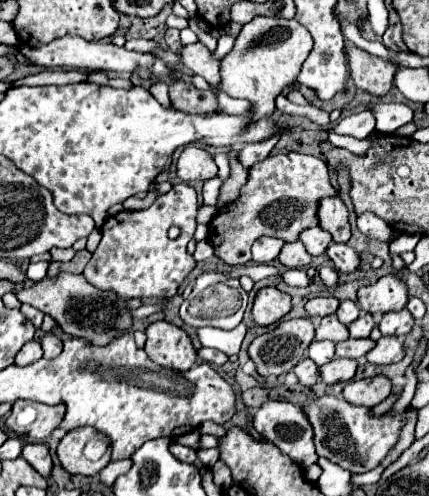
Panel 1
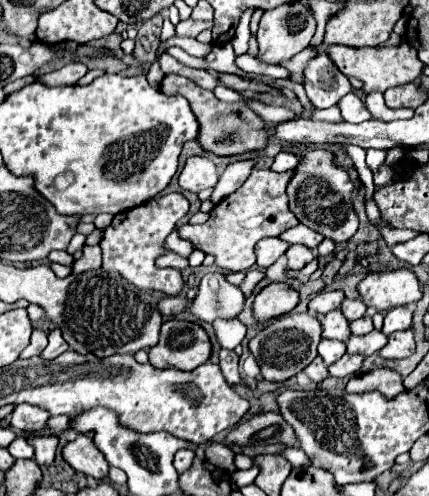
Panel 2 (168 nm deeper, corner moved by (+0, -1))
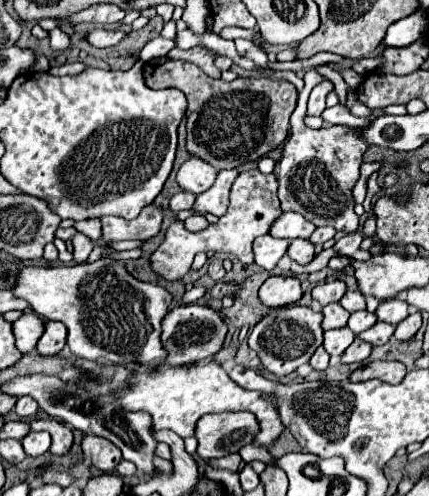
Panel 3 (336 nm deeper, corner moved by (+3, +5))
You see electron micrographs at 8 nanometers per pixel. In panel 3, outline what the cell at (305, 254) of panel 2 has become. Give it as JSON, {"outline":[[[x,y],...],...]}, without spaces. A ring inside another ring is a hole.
{"outline":[[[293,240],[289,244],[287,254],[297,262],[297,264],[309,264],[315,256],[315,246],[309,240]]]}

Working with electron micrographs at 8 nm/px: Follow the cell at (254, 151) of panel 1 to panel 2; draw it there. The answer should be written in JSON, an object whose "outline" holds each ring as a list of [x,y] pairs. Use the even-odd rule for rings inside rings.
{"outline":[[[254,158],[232,162],[232,164],[222,172],[222,176],[220,176],[220,180],[218,180],[218,184],[216,184],[210,200],[212,200],[214,204],[218,204],[218,202],[224,200],[228,194],[236,192],[236,190],[244,184],[244,180],[250,176],[250,172],[252,172],[254,166],[256,166],[256,160],[254,160]]]}

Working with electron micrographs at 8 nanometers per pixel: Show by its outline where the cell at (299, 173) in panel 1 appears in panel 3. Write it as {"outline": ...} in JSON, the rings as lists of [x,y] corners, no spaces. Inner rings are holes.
{"outline":[[[259,170],[241,172],[231,188],[231,204],[229,212],[219,218],[217,224],[209,224],[203,232],[187,232],[183,222],[171,222],[167,228],[167,236],[163,244],[149,256],[151,272],[175,282],[189,274],[193,258],[199,252],[227,252],[237,256],[243,264],[253,264],[253,240],[269,232],[273,220],[281,214],[279,198],[277,198],[277,178],[273,174],[261,174]]]}

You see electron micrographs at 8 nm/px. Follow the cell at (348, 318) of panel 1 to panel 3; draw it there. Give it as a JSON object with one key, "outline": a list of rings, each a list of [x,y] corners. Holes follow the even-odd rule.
{"outline":[[[359,290],[347,292],[347,294],[341,298],[341,306],[343,306],[347,312],[365,310],[365,296],[363,296]]]}

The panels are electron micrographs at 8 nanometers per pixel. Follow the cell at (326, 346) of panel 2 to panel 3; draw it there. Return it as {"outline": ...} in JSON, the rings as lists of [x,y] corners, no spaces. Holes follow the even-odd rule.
{"outline":[[[345,326],[345,328],[337,328],[337,330],[327,330],[325,332],[325,350],[331,356],[341,356],[355,340],[355,334]]]}

